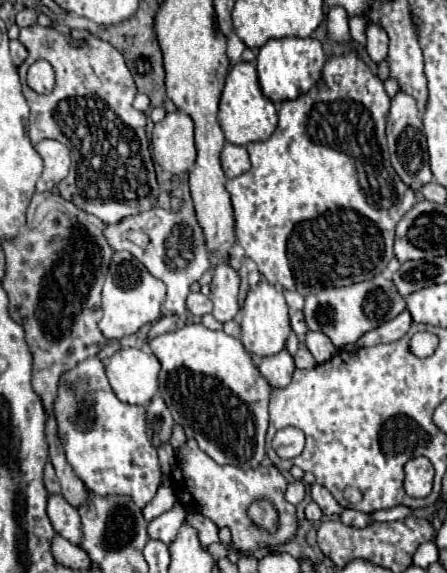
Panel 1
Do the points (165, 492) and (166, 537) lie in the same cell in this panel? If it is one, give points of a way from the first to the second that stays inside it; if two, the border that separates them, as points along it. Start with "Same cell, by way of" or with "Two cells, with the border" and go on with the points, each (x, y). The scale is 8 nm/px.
Two cells, with the border (147, 522), (159, 517), (162, 513), (166, 513), (166, 511), (170, 511), (176, 501)

